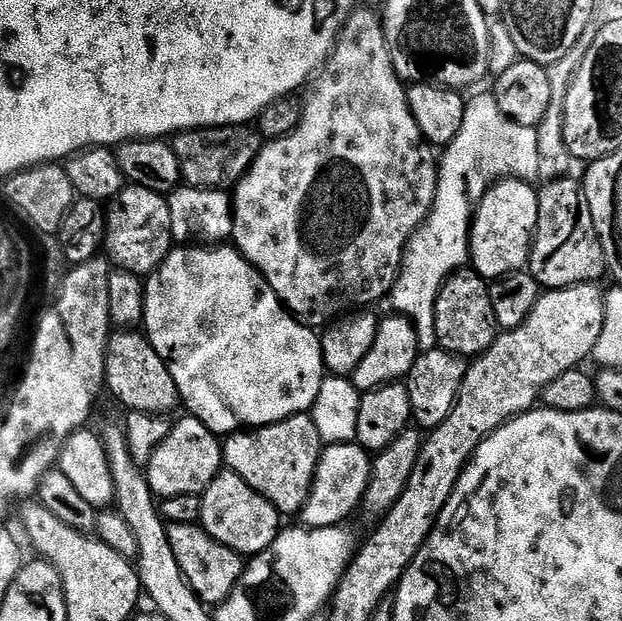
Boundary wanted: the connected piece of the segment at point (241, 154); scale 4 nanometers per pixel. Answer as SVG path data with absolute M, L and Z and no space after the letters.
M213 125L206 129L185 129L174 134L170 142L171 150L177 155L181 167L181 181L184 186L192 189L230 190L238 185L240 179L249 171L249 167L257 159L263 149L264 138L260 137L258 128L246 125Z

